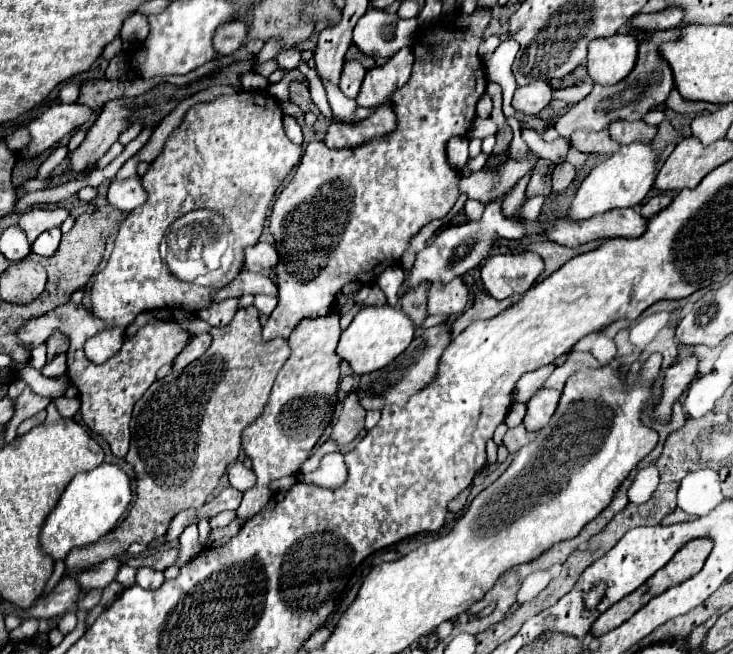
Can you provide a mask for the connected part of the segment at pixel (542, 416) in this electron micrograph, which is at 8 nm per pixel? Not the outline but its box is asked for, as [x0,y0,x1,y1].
[522,388,560,432]

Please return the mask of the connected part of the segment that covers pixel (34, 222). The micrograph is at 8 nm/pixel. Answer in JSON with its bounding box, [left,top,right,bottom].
[18,208,68,244]

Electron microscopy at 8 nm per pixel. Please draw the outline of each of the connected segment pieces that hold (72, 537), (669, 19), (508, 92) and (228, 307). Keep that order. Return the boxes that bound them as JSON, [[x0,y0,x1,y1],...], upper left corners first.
[[40,464,130,560],[632,6,684,32],[485,40,528,136],[198,298,238,328]]

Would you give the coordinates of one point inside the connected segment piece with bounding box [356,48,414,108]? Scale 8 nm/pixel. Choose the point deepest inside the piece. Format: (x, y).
(380, 82)

